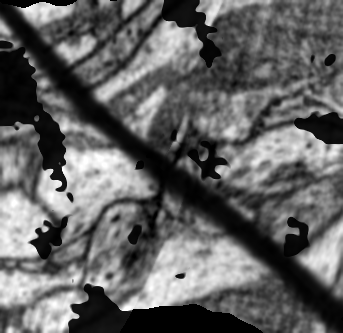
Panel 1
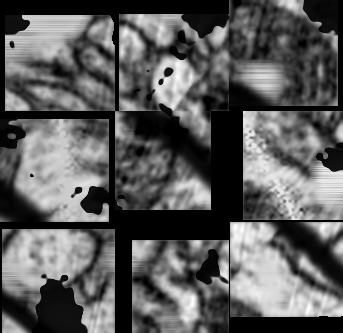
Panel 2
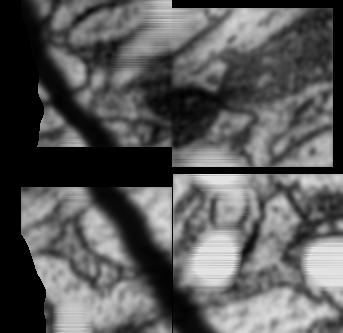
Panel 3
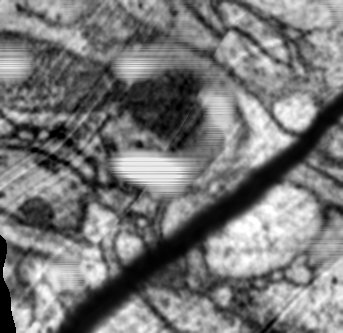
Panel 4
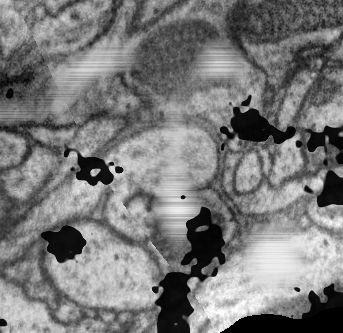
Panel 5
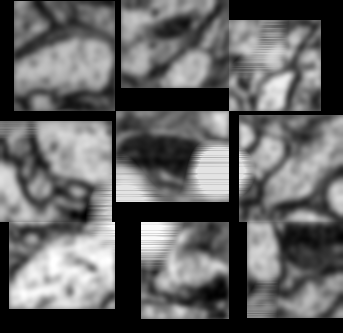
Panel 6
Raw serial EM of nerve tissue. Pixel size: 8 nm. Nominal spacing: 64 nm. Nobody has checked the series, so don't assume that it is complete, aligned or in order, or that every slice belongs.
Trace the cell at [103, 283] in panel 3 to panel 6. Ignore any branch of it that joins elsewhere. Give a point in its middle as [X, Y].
[40, 189]

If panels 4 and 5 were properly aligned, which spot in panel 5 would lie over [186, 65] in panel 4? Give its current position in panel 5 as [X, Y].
[162, 41]

